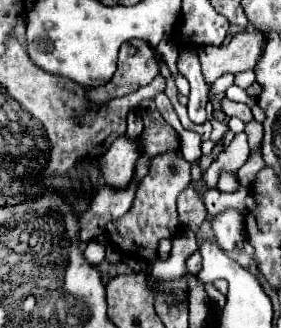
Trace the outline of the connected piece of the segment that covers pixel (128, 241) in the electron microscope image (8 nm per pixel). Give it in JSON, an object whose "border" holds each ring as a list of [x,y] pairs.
{"border":[[[166,152],[166,154],[155,157],[151,161],[148,176],[144,178],[144,182],[140,182],[140,186],[136,190],[136,198],[134,198],[128,214],[124,214],[122,218],[108,224],[106,232],[108,232],[110,240],[124,254],[128,252],[132,256],[152,260],[158,240],[174,238],[180,230],[176,202],[179,194],[188,188],[191,181],[191,166],[180,154]]]}

